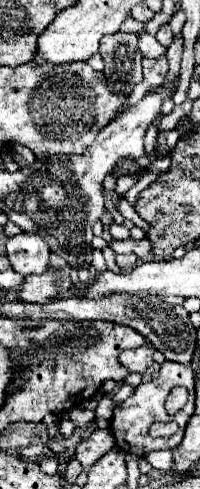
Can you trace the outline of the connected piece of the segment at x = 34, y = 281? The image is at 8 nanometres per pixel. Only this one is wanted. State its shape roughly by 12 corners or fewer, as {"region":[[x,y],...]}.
{"region":[[51,254],[41,276],[27,276],[17,300],[49,304],[71,288],[71,266]]}

